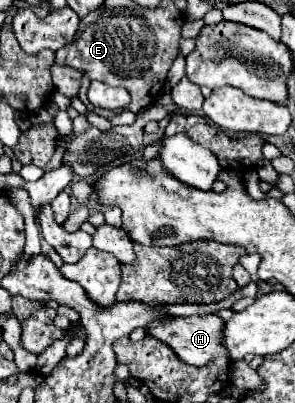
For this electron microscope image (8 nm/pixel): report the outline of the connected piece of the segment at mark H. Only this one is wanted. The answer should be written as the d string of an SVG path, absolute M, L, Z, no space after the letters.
M210 314L210 316L176 316L176 318L168 320L168 324L152 324L152 328L148 328L148 334L166 342L172 350L176 350L178 358L184 360L186 364L206 366L216 356L226 356L232 362L228 350L224 348L224 320L216 314Z

